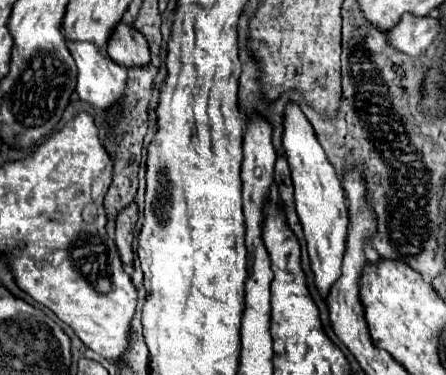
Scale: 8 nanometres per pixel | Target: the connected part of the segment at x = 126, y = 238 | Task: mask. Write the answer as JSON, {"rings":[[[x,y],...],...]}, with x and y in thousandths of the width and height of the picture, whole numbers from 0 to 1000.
{"rings":[[[294,541],[262,573],[262,611],[258,611],[258,648],[280,707],[298,701],[298,637],[303,637],[303,595],[307,595],[307,547]]]}

